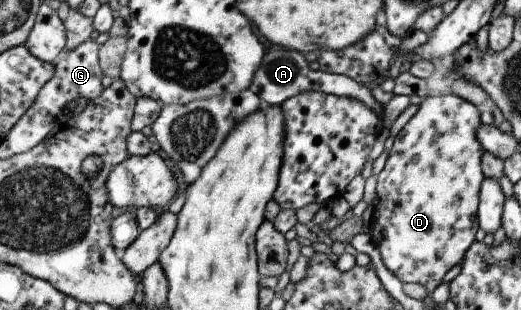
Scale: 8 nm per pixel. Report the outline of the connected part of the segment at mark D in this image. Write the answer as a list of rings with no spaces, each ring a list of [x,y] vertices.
[[[448,94],[422,99],[418,110],[394,136],[383,169],[377,174],[372,204],[372,233],[378,229],[376,245],[386,269],[400,284],[418,284],[430,293],[442,283],[450,267],[465,256],[479,228],[477,203],[479,185],[484,179],[481,172],[483,149],[476,139],[475,129],[480,123],[477,109],[466,100]]]

